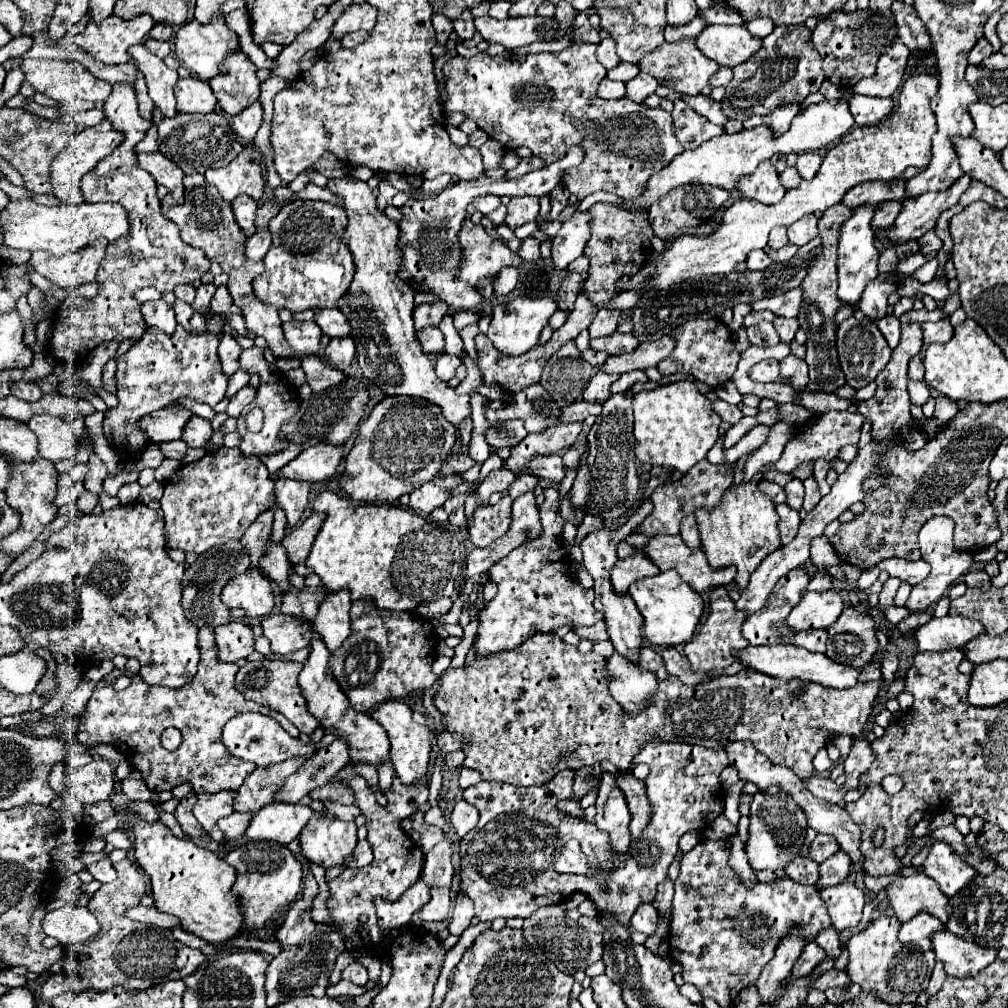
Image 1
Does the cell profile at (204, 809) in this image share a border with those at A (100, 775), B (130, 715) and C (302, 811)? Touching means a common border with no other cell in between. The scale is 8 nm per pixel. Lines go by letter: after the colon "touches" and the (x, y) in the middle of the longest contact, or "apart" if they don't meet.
A: apart
B: touches (216, 792)
C: apart

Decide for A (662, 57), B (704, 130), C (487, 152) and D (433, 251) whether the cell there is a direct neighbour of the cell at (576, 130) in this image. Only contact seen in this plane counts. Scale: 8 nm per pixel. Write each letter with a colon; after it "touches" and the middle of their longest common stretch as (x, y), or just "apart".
A: apart
B: touches (675, 132)
C: touches (501, 144)
D: touches (564, 155)

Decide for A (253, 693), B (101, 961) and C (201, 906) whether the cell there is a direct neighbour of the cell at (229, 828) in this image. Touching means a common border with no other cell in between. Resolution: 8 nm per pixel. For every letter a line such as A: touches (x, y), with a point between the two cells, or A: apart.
A: apart
B: apart
C: apart

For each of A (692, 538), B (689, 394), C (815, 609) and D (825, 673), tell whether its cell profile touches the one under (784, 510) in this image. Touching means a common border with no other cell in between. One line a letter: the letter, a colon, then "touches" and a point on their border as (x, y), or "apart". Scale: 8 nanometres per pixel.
A: apart
B: apart
C: apart
D: apart

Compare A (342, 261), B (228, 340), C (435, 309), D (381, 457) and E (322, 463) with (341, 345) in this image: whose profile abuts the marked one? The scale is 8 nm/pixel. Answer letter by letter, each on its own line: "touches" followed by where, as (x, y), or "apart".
A: apart
B: apart
C: apart
D: apart
E: apart

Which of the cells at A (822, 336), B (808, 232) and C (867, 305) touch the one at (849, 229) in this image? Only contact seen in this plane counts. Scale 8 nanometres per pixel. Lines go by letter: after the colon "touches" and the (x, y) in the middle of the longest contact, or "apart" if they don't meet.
A: touches (837, 256)
B: apart
C: touches (863, 289)

